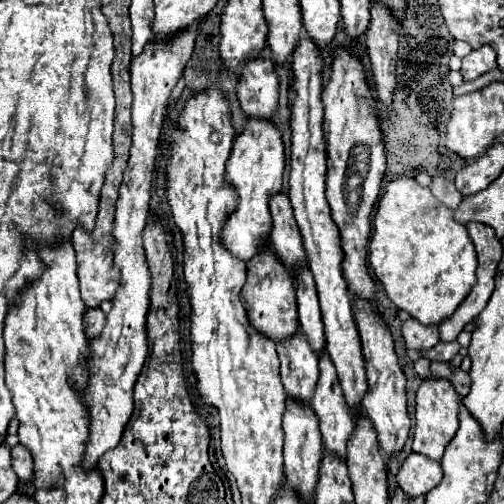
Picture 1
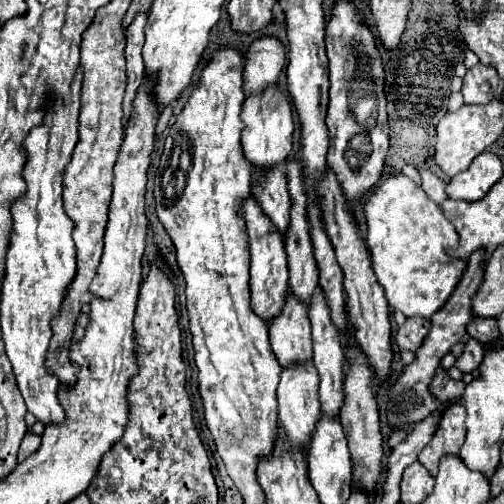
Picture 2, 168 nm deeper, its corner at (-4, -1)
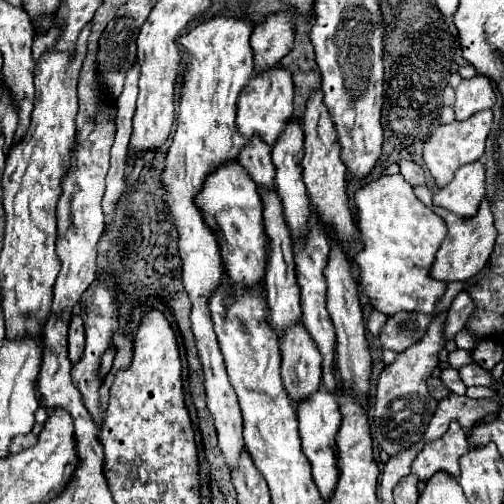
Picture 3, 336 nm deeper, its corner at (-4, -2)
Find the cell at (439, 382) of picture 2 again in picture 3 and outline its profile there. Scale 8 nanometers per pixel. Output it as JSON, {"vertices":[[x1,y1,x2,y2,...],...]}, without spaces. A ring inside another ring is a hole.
{"vertices":[[430,377,426,383,428,383,428,391,430,391,430,395,432,395,436,401,442,401,444,397,450,395,450,391,444,387,444,383,442,383,438,377]]}

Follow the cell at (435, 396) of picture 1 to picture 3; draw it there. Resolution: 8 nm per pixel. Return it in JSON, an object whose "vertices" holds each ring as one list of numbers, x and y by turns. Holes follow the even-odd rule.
{"vertices":[[452,423,446,431,446,435,442,435,436,441,430,441,424,445,424,449,416,455,414,463,412,463,412,473,418,475,420,479,420,493,426,485,426,481,438,473,438,471,446,471,452,477,460,477,460,467,458,467,458,459,462,455,466,455,468,451,468,443,466,443,466,433,464,429,458,427,458,423]]}

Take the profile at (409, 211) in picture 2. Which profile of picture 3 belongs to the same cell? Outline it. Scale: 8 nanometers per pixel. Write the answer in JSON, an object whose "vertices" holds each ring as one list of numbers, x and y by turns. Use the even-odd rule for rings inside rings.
{"vertices":[[384,175,376,181,370,181,362,185,354,193,356,203,356,227,360,231,362,249,354,255,354,265,358,269,358,285,360,293,372,303,374,309,378,309,384,315,394,315,398,311,422,311,432,313,436,301,444,295,446,283,430,279,430,267,434,263,436,251,446,237,446,225,444,221,428,209,422,201,416,199,412,185,404,181,402,175]]}

